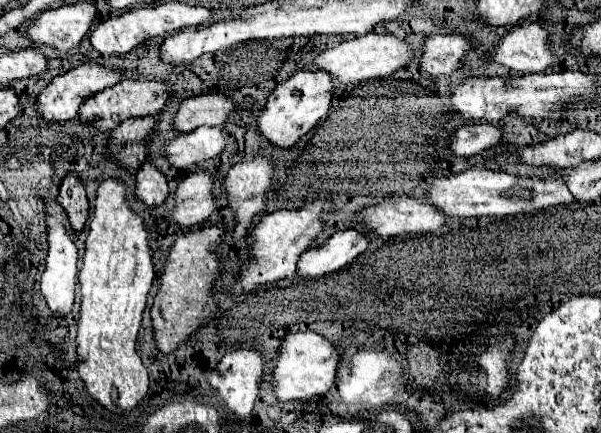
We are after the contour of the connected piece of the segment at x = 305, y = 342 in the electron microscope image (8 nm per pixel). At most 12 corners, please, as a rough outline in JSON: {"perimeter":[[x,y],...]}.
{"perimeter":[[313,330],[287,336],[275,356],[281,402],[325,394],[339,348]]}

